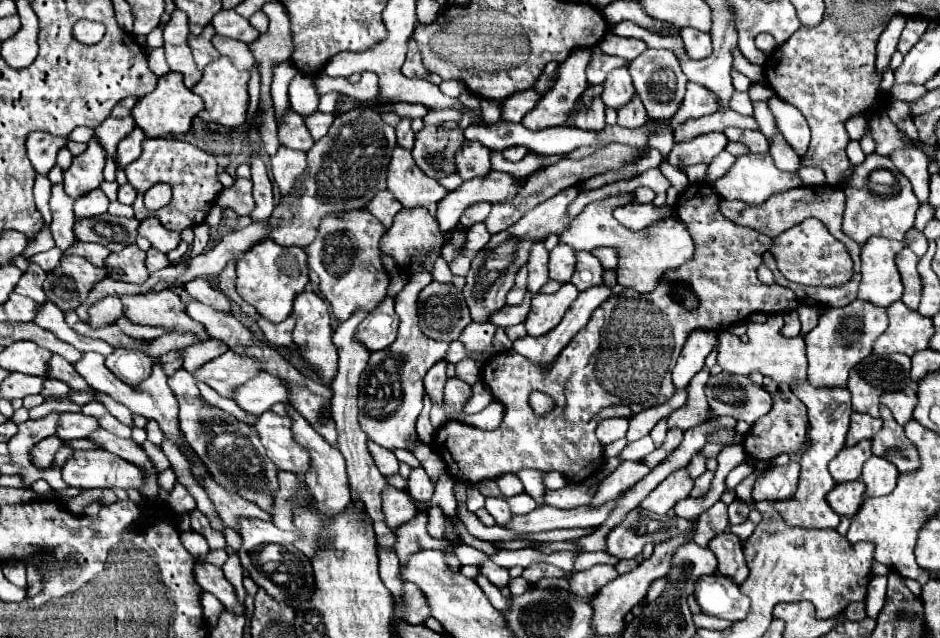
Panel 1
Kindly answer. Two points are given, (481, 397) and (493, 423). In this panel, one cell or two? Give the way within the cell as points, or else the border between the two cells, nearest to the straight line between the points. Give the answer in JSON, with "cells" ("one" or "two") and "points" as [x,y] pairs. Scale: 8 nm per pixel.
{"cells":"two","points":[[462,410],[466,414],[475,414],[485,409],[485,407],[487,407],[487,405],[489,405],[489,403],[492,403],[494,400]]}

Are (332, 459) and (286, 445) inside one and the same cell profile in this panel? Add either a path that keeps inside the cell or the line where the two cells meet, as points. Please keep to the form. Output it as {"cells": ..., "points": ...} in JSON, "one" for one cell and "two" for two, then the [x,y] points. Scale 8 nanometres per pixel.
{"cells":"two","points":[[291,418],[291,429],[295,439],[300,444],[303,444],[303,447],[306,447],[311,454],[310,471],[307,471],[307,474],[303,477]]}

